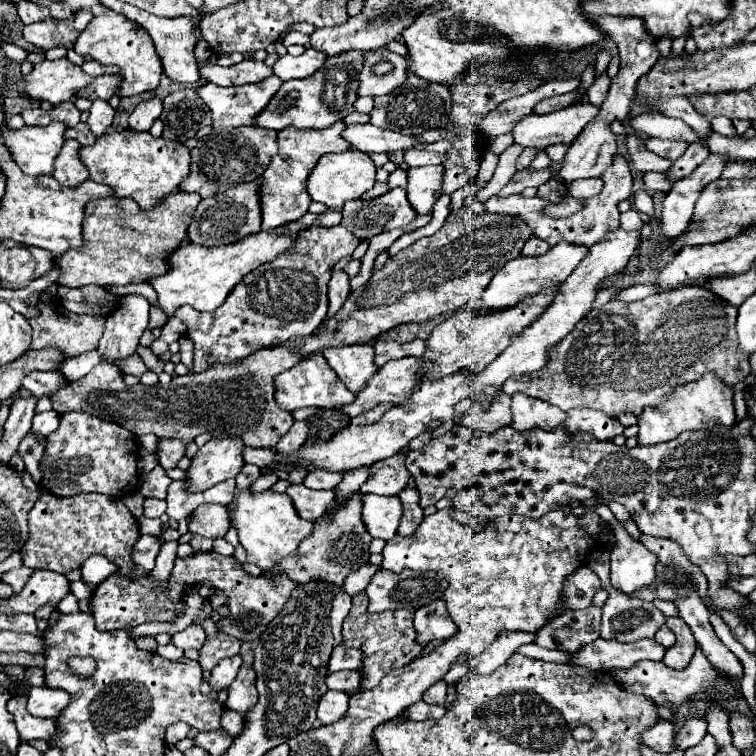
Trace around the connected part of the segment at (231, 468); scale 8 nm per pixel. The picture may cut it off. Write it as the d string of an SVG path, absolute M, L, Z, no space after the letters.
M221 437L207 441L191 459L191 467L187 471L187 479L191 483L189 489L209 489L215 483L235 477L245 465L243 449L245 443L241 437Z

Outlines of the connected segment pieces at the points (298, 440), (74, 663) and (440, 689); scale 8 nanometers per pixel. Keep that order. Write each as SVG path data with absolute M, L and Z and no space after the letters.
M295 421L293 423L293 427L281 437L281 441L275 445L275 449L279 451L279 453L295 453L295 451L299 451L299 447L305 443L305 439L307 439L307 433L309 433L309 429L307 429L307 425L305 425L305 421Z
M77 657L77 659L69 659L69 667L73 669L73 673L93 675L95 661L93 661L93 659L85 659L85 657Z
M437 681L433 683L425 693L423 693L423 701L431 703L431 705L447 705L447 683L445 681Z

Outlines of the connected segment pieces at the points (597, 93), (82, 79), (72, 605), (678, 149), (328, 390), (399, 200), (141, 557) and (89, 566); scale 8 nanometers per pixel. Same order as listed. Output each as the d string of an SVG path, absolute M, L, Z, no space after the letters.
M603 73L601 77L595 79L595 83L587 89L587 99L591 105L599 107L603 103L603 99L607 97L607 91L609 91L609 85L611 85L611 79Z
M67 57L59 61L45 59L43 63L37 63L27 77L23 77L23 91L31 99L45 99L53 105L59 105L63 101L73 101L77 91L87 87L91 81L93 77Z
M70 593L69 595L67 595L67 597L64 597L60 601L57 609L61 611L62 614L78 612L78 600L73 594Z
M649 139L647 149L661 155L661 157L667 157L667 159L675 161L685 153L687 145L685 145L683 139Z
M315 353L313 357L303 359L297 367L281 373L281 377L277 377L275 393L277 403L281 403L281 407L287 411L295 411L299 407L345 407L355 401L355 393L351 393L343 381L337 381L337 375L333 369L329 369L321 353Z
M389 189L385 195L371 201L347 201L341 213L341 225L359 239L371 239L377 233L407 227L417 217L415 209L407 201L405 189Z
M141 535L139 537L139 543L133 549L133 561L137 565L133 575L137 575L137 573L149 573L153 569L155 557L157 557L161 545L163 543L161 543L159 537L153 537L153 535Z
M93 555L85 561L85 565L81 567L81 573L83 573L83 581L89 583L89 585L99 585L105 577L109 577L111 573L115 571L115 565L111 561L107 561L105 557L101 555Z

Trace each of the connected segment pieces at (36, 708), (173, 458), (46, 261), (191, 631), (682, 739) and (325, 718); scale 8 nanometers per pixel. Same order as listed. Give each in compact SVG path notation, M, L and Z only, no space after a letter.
M31 687L29 691L29 713L35 717L59 717L59 713L69 705L71 697L63 689L51 687Z
M159 439L157 459L165 469L175 469L183 457L185 457L185 443L177 439Z
M27 247L31 251L31 255L37 261L37 269L35 269L35 277L41 277L45 273L49 273L55 267L55 257L49 251L43 249L35 249L35 247Z
M205 607L205 611L197 615L197 619L195 619L193 625L189 625L181 633L175 633L173 635L173 645L179 647L179 649L183 649L183 651L187 651L187 649L201 649L203 643L205 643L205 633L203 633L203 627L199 625L199 621L205 619L205 617L209 617L209 613L211 613L211 607Z
M689 717L685 719L683 727L677 733L677 747L687 749L697 745L707 735L707 721L701 717Z
M327 691L325 697L321 699L321 705L317 707L317 719L323 725L335 723L341 717L345 717L349 709L349 695L343 691Z

